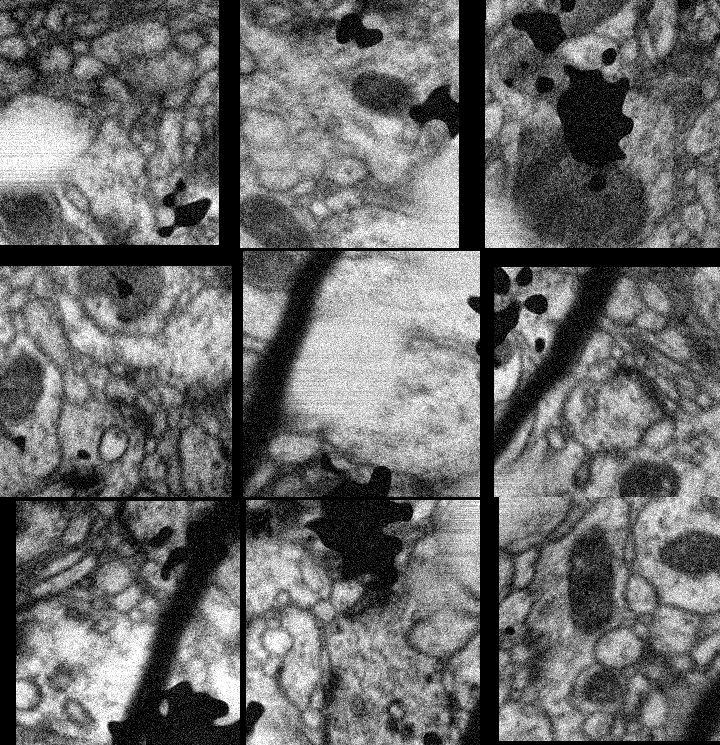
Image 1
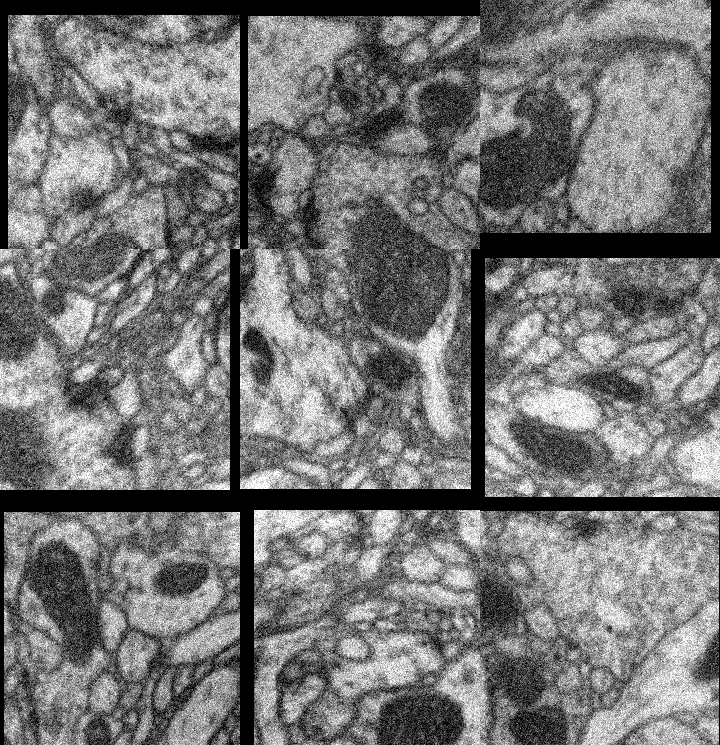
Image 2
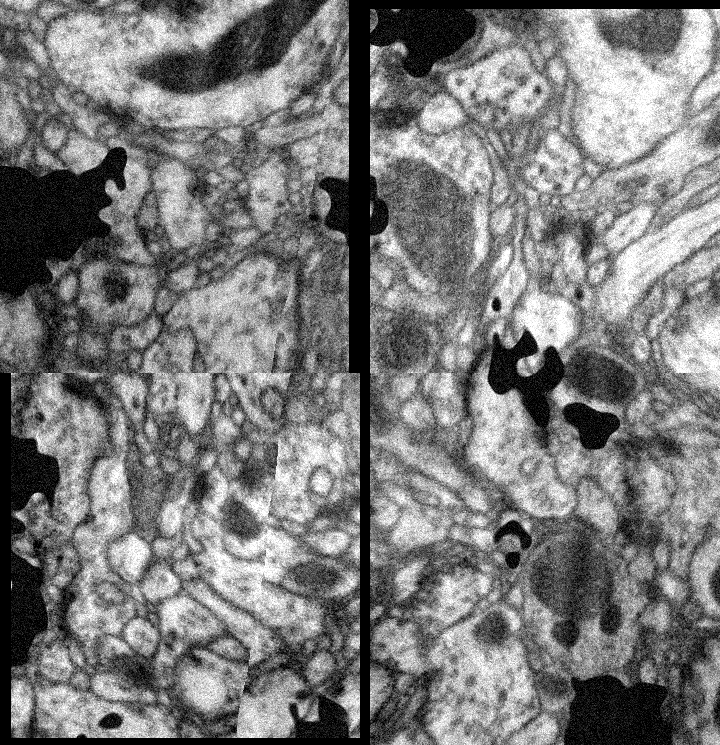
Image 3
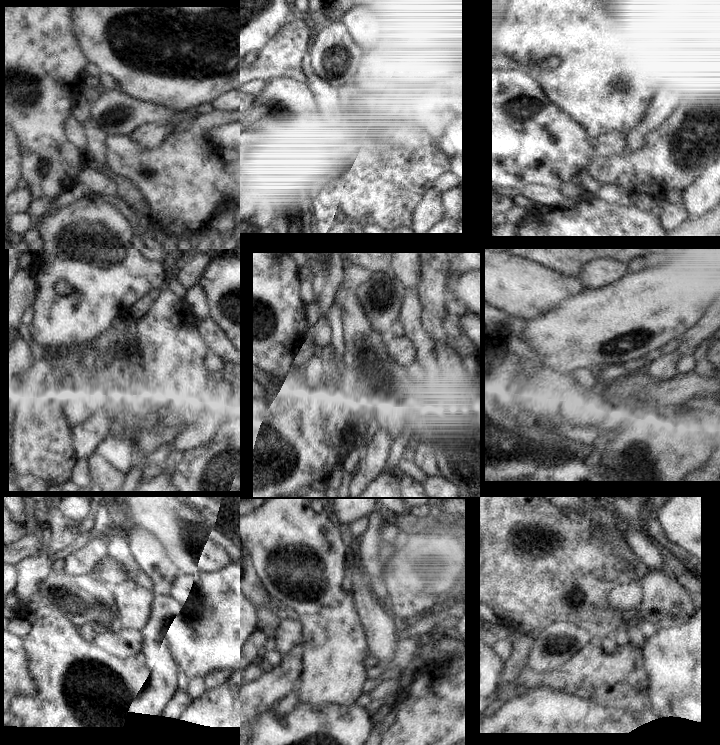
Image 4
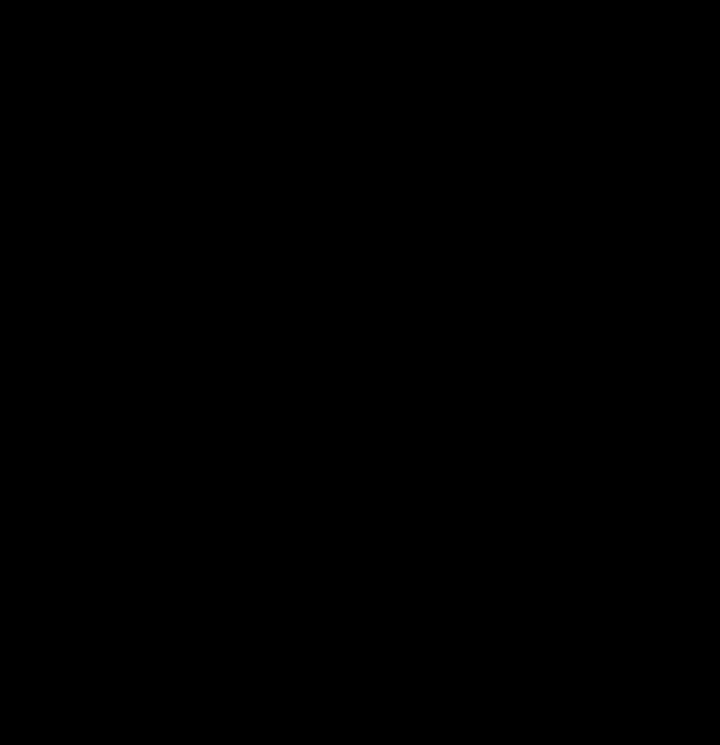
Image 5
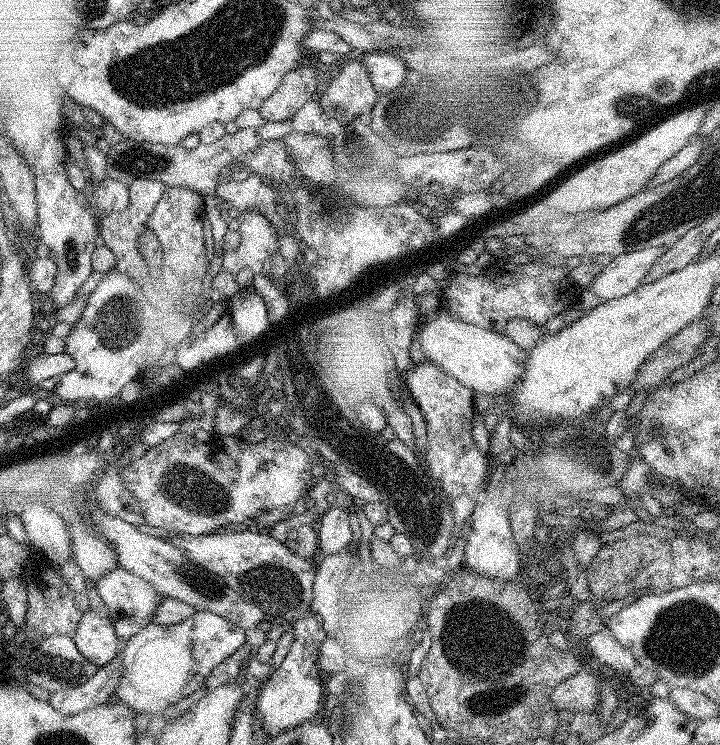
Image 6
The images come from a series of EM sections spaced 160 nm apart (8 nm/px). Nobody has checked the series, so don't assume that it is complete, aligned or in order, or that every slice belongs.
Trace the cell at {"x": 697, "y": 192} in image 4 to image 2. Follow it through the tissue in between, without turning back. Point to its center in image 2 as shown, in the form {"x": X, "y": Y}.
{"x": 595, "y": 347}

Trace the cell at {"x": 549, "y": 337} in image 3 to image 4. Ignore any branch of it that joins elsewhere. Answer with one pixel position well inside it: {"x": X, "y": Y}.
{"x": 516, "y": 285}

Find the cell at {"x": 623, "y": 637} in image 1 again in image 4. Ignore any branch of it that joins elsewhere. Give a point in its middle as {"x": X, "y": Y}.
{"x": 132, "y": 600}

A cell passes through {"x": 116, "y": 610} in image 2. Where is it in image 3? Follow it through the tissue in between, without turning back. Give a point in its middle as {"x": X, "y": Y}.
{"x": 128, "y": 557}

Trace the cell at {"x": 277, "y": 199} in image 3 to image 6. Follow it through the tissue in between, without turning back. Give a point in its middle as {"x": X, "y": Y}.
{"x": 257, "y": 238}

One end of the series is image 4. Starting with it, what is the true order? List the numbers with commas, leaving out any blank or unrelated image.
4, 6, 3, 2, 1

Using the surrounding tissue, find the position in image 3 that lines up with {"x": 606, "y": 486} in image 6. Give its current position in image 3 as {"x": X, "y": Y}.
{"x": 642, "y": 407}

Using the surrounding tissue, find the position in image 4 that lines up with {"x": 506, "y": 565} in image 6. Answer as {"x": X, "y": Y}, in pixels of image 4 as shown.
{"x": 572, "y": 467}

